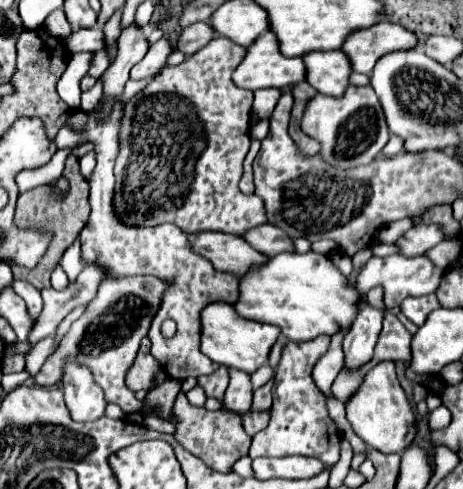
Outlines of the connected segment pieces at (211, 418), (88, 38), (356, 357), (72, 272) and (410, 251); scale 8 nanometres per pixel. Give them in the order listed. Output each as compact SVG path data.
M184 392L176 396L174 402L174 414L176 414L176 434L174 438L194 456L198 456L208 468L216 472L232 472L232 466L238 458L248 454L252 438L244 432L242 420L232 410L218 410L210 412L206 408L192 406Z
M84 28L84 30L74 30L66 40L66 50L70 54L76 52L100 52L104 48L104 34L98 28Z
M366 304L360 310L356 322L352 324L352 330L344 336L344 368L346 370L358 370L372 360L374 346L382 330L382 320L384 320L384 312L370 304Z
M80 238L64 252L62 260L60 260L60 266L62 270L66 272L66 276L76 282L78 274L82 272L82 246L80 246Z
M414 226L396 240L396 246L398 254L402 256L420 256L426 250L434 248L438 242L442 242L438 226Z

